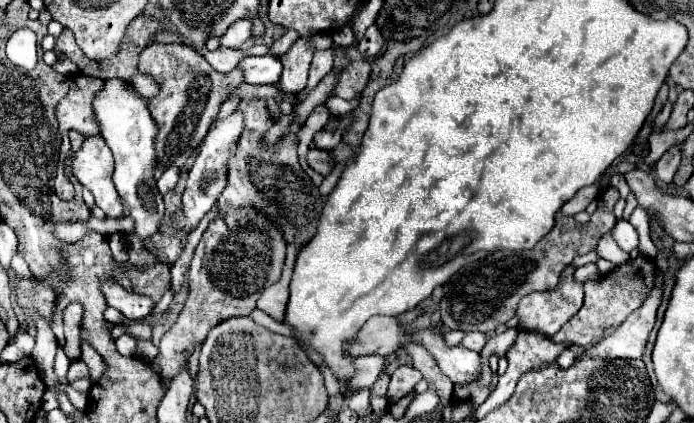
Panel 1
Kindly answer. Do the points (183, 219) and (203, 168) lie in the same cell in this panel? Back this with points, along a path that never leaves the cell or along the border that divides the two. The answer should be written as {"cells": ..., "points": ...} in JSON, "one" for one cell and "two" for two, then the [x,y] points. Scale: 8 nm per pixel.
{"cells":"one","points":[[185,221],[194,214]]}

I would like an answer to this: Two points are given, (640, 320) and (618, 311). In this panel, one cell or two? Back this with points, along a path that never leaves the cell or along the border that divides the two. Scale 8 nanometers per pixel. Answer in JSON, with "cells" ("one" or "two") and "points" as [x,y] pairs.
{"cells":"two","points":[[586,348],[598,343],[615,327],[625,322],[631,313],[642,306],[655,287]]}

